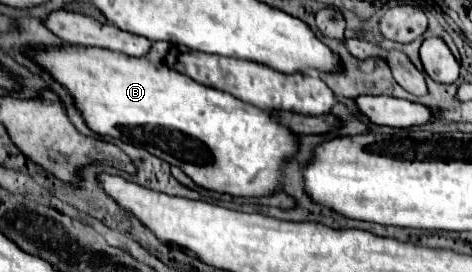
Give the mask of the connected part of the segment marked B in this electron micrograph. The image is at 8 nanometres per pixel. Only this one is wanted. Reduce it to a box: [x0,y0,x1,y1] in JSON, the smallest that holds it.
[27,42,297,196]

